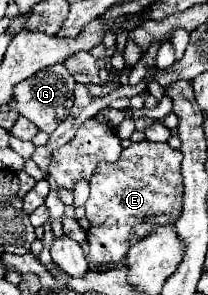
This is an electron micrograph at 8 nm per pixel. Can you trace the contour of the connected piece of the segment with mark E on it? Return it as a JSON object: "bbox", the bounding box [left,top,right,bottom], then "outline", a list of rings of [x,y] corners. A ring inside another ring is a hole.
{"bbox":[85,141,183,265],"outline":[[[137,141],[131,143],[115,163],[99,163],[95,175],[89,181],[91,195],[85,203],[87,219],[91,223],[87,231],[87,249],[93,265],[111,265],[121,263],[129,251],[129,247],[143,237],[151,235],[159,227],[175,225],[175,219],[181,215],[183,205],[183,177],[181,177],[181,153],[171,149],[169,143],[153,143],[153,141]]]}

